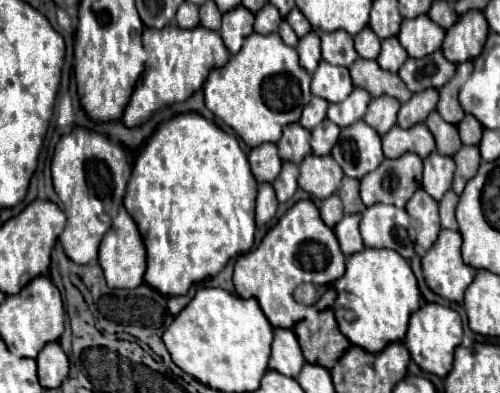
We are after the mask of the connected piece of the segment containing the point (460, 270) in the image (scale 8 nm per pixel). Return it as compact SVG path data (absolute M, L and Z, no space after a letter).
M441 229L433 247L423 255L423 275L433 293L447 301L463 303L463 293L475 277L471 265L461 259L461 235L453 229Z

